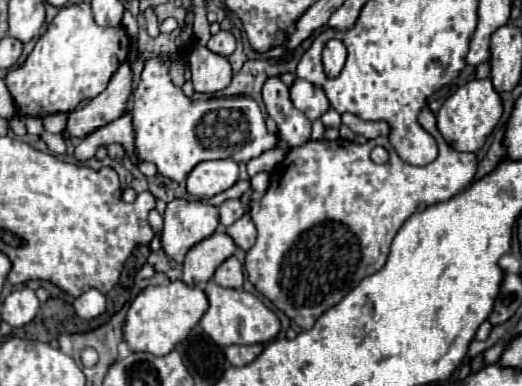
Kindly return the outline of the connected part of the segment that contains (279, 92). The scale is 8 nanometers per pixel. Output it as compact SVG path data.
M267 79L263 87L263 101L269 117L279 127L279 139L289 149L307 143L311 137L311 121L291 103L289 87L281 79Z

